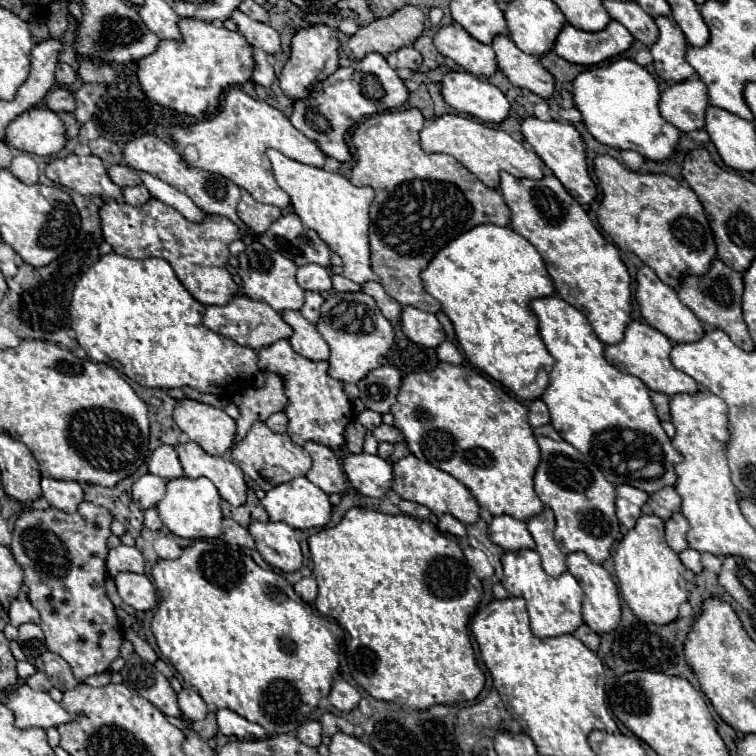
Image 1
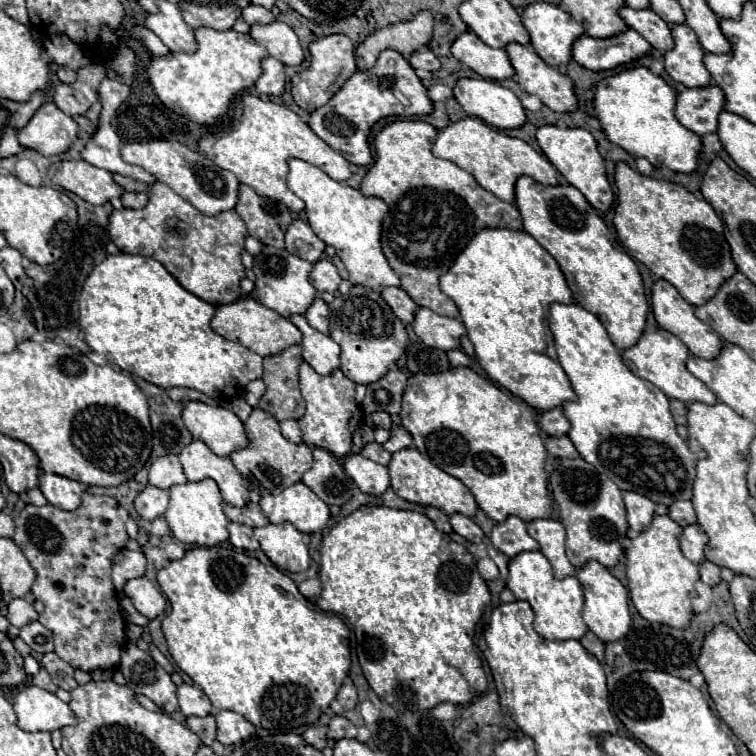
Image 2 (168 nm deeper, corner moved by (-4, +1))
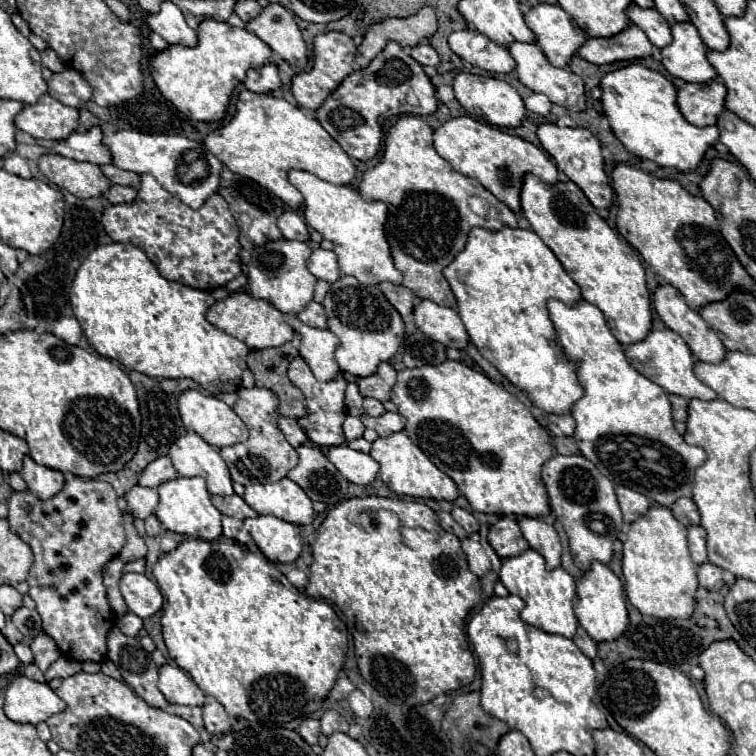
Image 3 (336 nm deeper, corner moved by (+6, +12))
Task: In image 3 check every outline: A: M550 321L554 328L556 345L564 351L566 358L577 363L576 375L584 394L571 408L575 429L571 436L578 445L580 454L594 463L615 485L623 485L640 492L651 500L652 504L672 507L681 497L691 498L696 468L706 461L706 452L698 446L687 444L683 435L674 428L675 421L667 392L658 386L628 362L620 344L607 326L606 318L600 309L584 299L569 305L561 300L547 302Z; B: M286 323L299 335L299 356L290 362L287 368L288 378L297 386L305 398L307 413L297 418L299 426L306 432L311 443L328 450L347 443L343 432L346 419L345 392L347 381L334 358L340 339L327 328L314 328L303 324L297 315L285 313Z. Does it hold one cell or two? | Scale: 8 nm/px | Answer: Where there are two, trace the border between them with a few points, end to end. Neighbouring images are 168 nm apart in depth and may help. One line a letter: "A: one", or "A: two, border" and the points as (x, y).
A: one
B: two, border (299, 356), (310, 371), (322, 381), (332, 379), (339, 370)

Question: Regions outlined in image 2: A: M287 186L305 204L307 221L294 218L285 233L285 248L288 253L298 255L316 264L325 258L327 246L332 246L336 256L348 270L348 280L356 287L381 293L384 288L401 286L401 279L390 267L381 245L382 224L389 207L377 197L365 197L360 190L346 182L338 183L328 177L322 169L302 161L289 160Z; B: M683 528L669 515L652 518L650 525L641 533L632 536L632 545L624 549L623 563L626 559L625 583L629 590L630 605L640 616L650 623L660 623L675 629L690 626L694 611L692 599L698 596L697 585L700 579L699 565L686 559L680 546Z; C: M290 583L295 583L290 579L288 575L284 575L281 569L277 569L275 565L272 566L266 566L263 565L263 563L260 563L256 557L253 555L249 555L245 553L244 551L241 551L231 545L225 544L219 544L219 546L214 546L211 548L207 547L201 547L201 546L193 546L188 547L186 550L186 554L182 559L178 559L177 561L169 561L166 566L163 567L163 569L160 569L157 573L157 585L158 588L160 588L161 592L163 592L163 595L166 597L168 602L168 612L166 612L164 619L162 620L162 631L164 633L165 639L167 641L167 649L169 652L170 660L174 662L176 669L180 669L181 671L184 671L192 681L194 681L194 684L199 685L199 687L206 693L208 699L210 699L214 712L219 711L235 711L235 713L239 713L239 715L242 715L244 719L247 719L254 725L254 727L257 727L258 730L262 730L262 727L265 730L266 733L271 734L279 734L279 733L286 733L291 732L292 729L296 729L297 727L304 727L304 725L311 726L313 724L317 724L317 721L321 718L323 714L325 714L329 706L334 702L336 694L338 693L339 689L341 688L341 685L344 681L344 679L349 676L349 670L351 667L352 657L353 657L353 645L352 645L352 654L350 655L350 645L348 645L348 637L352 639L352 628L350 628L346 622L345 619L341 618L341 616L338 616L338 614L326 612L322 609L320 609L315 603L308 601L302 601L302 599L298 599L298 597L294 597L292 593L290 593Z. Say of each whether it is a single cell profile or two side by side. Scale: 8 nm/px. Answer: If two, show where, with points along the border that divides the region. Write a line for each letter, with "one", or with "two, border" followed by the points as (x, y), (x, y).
A: two, border (306, 222), (315, 234), (326, 246)
B: one
C: one

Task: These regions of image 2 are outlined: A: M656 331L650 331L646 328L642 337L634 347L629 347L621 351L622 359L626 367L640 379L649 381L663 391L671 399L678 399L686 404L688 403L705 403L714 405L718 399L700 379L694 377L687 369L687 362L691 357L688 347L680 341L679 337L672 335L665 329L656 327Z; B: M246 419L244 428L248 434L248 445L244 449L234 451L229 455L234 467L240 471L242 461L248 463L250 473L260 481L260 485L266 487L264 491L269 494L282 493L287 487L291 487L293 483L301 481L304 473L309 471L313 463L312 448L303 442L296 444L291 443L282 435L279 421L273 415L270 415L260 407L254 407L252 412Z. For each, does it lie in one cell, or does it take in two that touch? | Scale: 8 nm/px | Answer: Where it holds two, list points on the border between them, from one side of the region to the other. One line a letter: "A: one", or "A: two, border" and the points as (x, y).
A: one
B: one

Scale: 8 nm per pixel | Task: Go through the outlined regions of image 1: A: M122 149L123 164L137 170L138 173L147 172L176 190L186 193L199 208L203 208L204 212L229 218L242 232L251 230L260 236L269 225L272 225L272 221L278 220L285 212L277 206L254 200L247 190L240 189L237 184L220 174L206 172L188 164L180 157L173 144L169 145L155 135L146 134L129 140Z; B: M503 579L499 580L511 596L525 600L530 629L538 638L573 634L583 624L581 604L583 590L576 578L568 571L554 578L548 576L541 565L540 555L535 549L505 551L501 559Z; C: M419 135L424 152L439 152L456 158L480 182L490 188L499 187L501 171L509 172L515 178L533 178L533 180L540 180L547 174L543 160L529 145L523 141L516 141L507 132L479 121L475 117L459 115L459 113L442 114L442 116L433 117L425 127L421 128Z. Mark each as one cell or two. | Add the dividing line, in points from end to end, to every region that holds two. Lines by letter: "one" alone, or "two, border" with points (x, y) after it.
A: two, border (241, 189), (236, 212), (239, 219), (250, 229)
B: one
C: one

